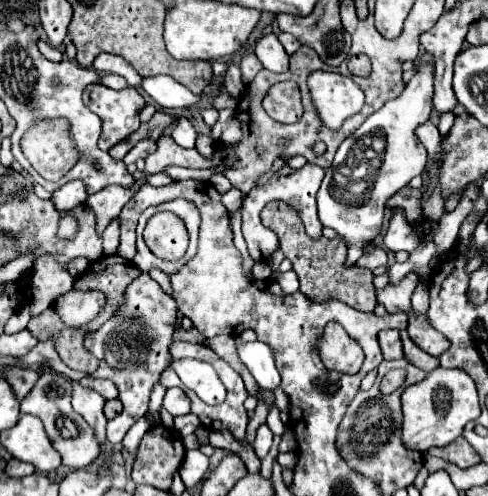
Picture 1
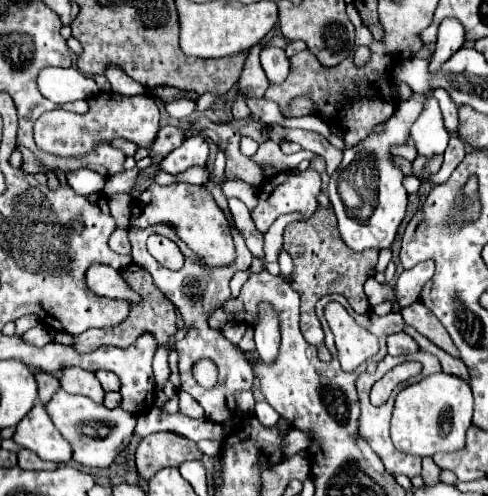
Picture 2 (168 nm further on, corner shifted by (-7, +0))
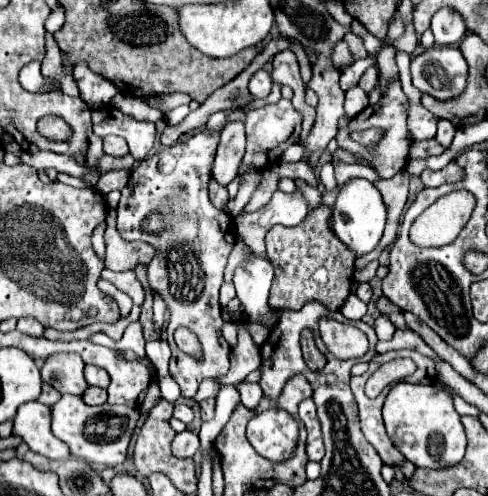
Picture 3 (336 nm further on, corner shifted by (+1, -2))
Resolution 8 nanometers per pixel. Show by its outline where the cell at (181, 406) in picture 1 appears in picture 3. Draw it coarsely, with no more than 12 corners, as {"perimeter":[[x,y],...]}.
{"perimeter":[[182,403],[174,405],[174,417],[182,423],[194,419],[194,411]]}

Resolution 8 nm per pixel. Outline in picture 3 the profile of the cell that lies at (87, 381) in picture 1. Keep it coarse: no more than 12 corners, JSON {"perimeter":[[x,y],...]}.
{"perimeter":[[86,365],[84,377],[90,385],[106,389],[110,375]]}

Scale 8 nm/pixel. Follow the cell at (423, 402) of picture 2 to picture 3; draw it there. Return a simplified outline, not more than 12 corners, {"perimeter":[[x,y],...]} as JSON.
{"perimeter":[[396,383],[392,443],[416,467],[464,457],[464,427],[440,385]]}

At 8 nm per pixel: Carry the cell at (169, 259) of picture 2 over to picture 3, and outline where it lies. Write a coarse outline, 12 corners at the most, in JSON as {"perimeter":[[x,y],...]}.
{"perimeter":[[116,211],[106,215],[106,267],[128,271],[148,265],[156,249],[128,243],[116,231]]}

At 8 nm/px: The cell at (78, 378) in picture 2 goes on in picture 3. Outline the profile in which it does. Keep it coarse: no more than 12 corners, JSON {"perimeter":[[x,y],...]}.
{"perimeter":[[52,355],[42,381],[82,397],[88,389],[80,355]]}

